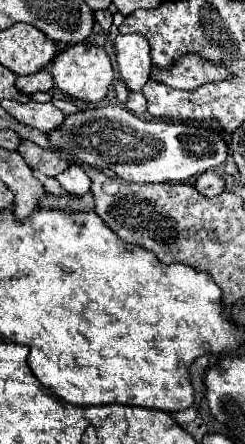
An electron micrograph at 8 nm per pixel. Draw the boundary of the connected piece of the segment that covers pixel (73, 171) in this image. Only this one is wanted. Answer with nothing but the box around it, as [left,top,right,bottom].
[56,165,90,195]

